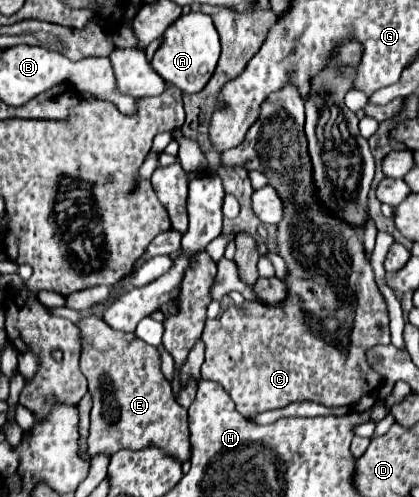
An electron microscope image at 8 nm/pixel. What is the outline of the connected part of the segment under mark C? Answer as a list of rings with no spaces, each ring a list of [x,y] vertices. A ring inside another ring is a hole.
[[[289,83],[289,87],[283,87],[281,91],[275,91],[273,95],[269,95],[269,99],[265,99],[265,103],[261,103],[261,115],[257,117],[257,123],[253,123],[253,127],[249,127],[245,139],[241,141],[241,145],[229,149],[223,153],[223,161],[229,163],[229,165],[241,165],[245,167],[247,171],[261,171],[269,177],[271,181],[271,187],[277,189],[277,193],[281,195],[283,203],[285,203],[285,217],[283,221],[279,223],[279,233],[277,233],[277,243],[279,243],[279,253],[281,257],[287,261],[289,265],[289,279],[287,279],[287,285],[289,285],[289,297],[285,299],[285,305],[283,307],[265,307],[265,305],[259,305],[259,303],[245,303],[243,307],[229,307],[227,311],[221,313],[221,317],[213,319],[213,321],[207,321],[205,323],[205,331],[203,331],[203,341],[207,345],[207,353],[205,353],[205,363],[201,367],[201,377],[203,379],[209,379],[209,381],[217,381],[225,387],[225,391],[231,395],[231,399],[235,401],[237,411],[244,417],[249,417],[253,413],[260,413],[271,409],[281,409],[289,403],[295,403],[295,401],[315,401],[315,403],[321,403],[325,407],[349,407],[353,403],[357,403],[357,399],[361,399],[361,395],[365,393],[375,393],[381,385],[381,375],[371,369],[371,365],[367,363],[367,349],[373,347],[373,345],[387,345],[391,343],[391,335],[389,335],[389,317],[387,317],[387,305],[385,305],[385,299],[381,295],[381,291],[377,289],[375,285],[375,275],[373,275],[373,269],[365,257],[365,251],[363,251],[363,243],[361,243],[361,237],[359,233],[345,221],[341,221],[339,217],[323,211],[319,205],[317,205],[317,199],[315,199],[315,189],[313,189],[313,181],[311,181],[311,165],[309,165],[309,153],[307,153],[307,139],[305,139],[305,113],[303,113],[303,99],[301,95],[297,95],[297,87],[293,87],[293,83]]]

